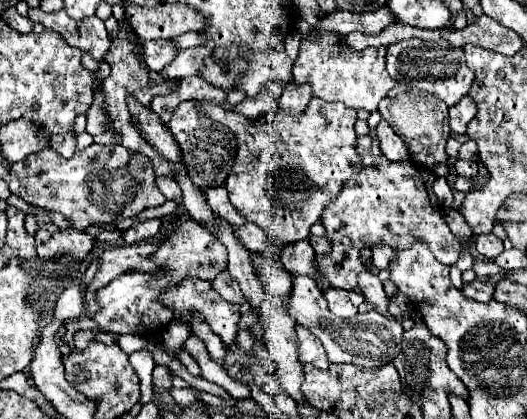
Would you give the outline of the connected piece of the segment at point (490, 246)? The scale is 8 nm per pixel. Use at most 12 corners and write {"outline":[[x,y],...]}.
{"outline":[[495,234],[475,236],[477,252],[485,258],[499,256],[503,240]]}

